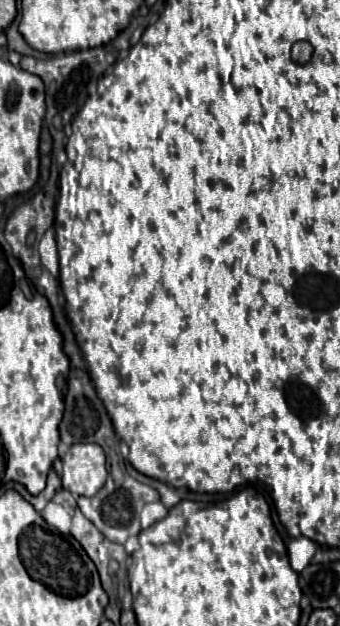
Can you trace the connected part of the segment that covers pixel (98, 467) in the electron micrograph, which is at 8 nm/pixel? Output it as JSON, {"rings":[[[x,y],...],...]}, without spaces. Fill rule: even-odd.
{"rings":[[[74,444],[62,458],[62,488],[74,496],[94,496],[106,482],[106,458],[98,444]]]}

